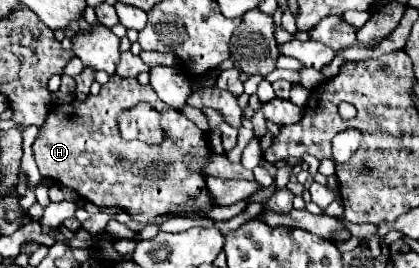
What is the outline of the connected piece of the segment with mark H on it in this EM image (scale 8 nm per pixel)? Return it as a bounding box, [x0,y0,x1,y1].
[32,75,212,223]

